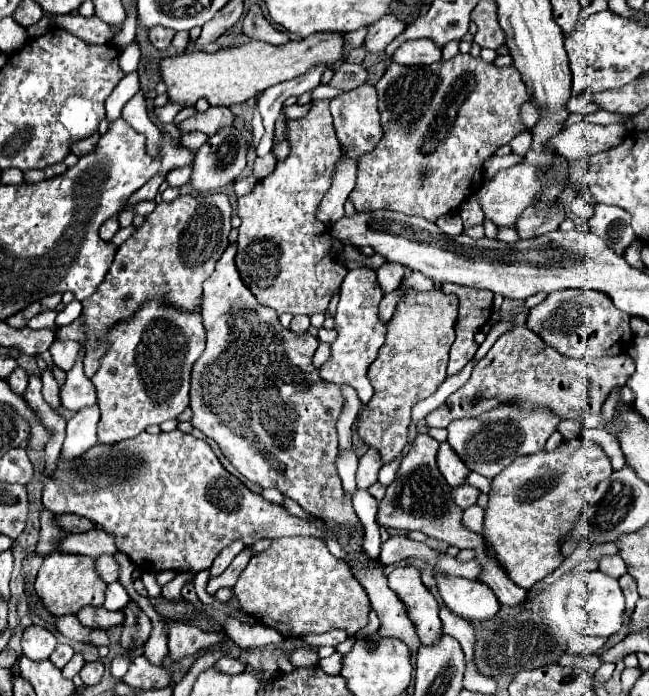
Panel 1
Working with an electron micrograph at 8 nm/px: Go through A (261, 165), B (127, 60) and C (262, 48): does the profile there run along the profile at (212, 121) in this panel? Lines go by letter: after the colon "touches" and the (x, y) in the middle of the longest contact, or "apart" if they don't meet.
A: apart
B: apart
C: touches (220, 105)

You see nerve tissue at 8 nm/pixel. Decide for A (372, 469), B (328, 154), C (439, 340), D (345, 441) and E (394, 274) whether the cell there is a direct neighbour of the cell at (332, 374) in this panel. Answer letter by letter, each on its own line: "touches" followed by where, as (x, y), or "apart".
A: apart
B: touches (342, 280)
C: touches (372, 363)
D: touches (354, 390)
E: touches (378, 282)

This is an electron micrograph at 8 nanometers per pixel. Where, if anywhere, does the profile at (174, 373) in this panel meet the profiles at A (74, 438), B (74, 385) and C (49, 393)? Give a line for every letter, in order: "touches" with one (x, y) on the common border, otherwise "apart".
A: touches (98, 421)
B: touches (94, 389)
C: apart

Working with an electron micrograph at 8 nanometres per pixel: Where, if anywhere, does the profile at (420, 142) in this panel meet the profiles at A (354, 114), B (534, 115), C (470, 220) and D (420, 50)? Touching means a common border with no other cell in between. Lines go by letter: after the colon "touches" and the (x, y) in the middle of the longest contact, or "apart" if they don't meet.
A: touches (380, 124)
B: touches (521, 116)
C: touches (463, 201)
D: touches (415, 65)

